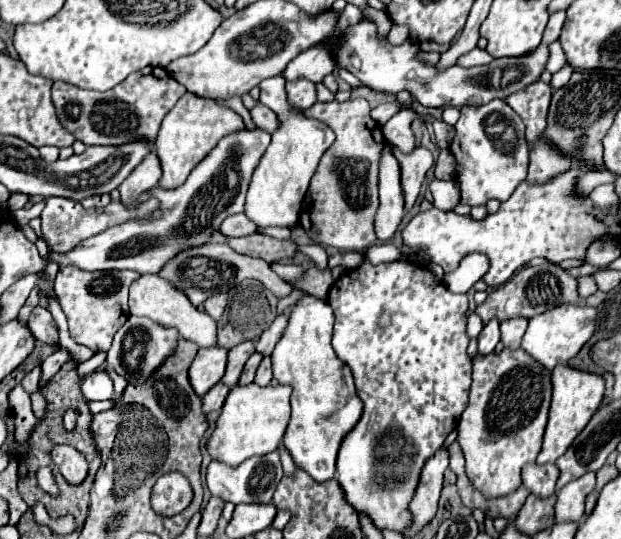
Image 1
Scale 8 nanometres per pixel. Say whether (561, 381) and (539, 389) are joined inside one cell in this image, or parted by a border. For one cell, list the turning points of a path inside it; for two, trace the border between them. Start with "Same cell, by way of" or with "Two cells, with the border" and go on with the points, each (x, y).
Two cells, with the border (535, 463), (543, 444), (543, 435), (545, 434), (549, 414), (552, 397), (551, 373)

